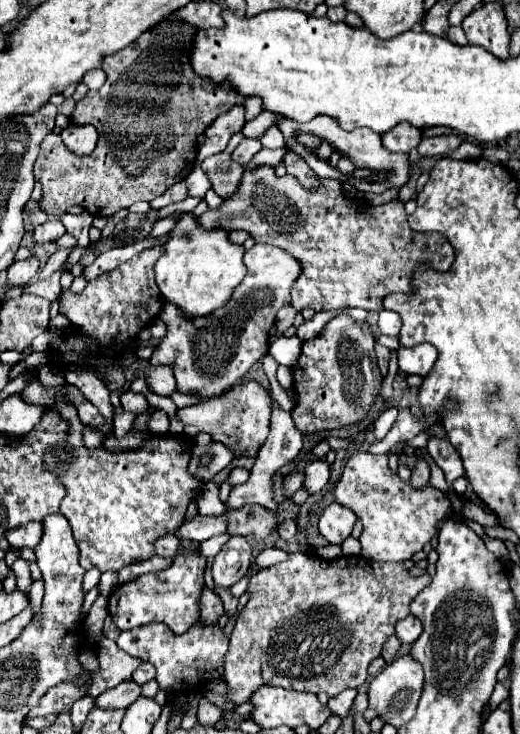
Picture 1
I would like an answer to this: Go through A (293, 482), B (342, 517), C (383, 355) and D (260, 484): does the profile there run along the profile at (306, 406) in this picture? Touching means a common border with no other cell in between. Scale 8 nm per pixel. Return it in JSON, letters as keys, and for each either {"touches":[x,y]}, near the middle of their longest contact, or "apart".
{"A":"apart","B":"apart","C":{"touches":[377,360]},"D":{"touches":[294,424]}}

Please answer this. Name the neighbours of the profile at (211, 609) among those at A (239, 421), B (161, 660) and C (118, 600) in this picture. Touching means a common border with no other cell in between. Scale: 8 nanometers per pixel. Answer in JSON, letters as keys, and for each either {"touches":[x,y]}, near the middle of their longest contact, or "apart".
{"A":"apart","B":{"touches":[207,623]},"C":{"touches":[199,601]}}

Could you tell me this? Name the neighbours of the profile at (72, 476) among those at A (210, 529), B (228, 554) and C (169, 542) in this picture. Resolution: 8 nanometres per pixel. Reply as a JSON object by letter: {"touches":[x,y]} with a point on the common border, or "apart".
{"A":{"touches":[180,525]},"B":"apart","C":{"touches":[159,538]}}

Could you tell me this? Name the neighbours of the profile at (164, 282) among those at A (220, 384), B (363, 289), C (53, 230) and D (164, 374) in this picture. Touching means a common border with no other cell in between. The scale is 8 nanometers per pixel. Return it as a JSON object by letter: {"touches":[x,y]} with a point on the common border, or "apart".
{"A":{"touches":[217,308]},"B":{"touches":[210,229]},"C":"apart","D":"apart"}

